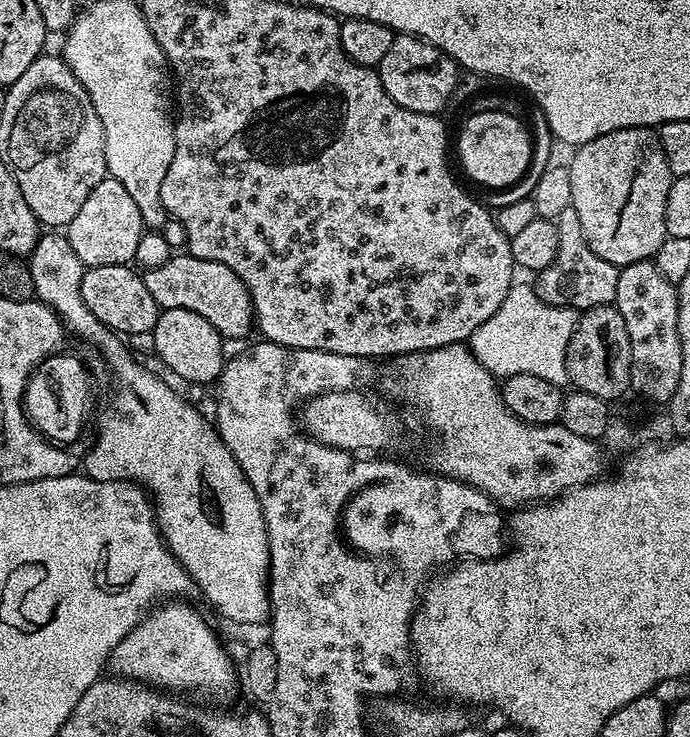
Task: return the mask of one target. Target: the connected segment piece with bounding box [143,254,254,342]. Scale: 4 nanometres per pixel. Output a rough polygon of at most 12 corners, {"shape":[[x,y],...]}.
{"shape":[[173,254],[143,277],[160,309],[194,310],[225,341],[253,331],[242,278]]}

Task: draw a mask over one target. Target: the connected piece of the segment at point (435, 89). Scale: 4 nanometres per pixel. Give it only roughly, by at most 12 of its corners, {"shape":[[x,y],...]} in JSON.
{"shape":[[393,39],[378,71],[398,106],[443,113],[458,65],[430,42]]}

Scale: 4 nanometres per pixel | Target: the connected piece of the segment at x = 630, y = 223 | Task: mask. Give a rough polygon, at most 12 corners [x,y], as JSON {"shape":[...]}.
{"shape":[[660,137],[579,145],[572,206],[598,258],[651,261],[673,182]]}

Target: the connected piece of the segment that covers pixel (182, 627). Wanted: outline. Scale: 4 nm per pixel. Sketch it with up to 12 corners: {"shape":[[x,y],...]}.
{"shape":[[153,607],[111,675],[220,700],[237,665],[203,614]]}

